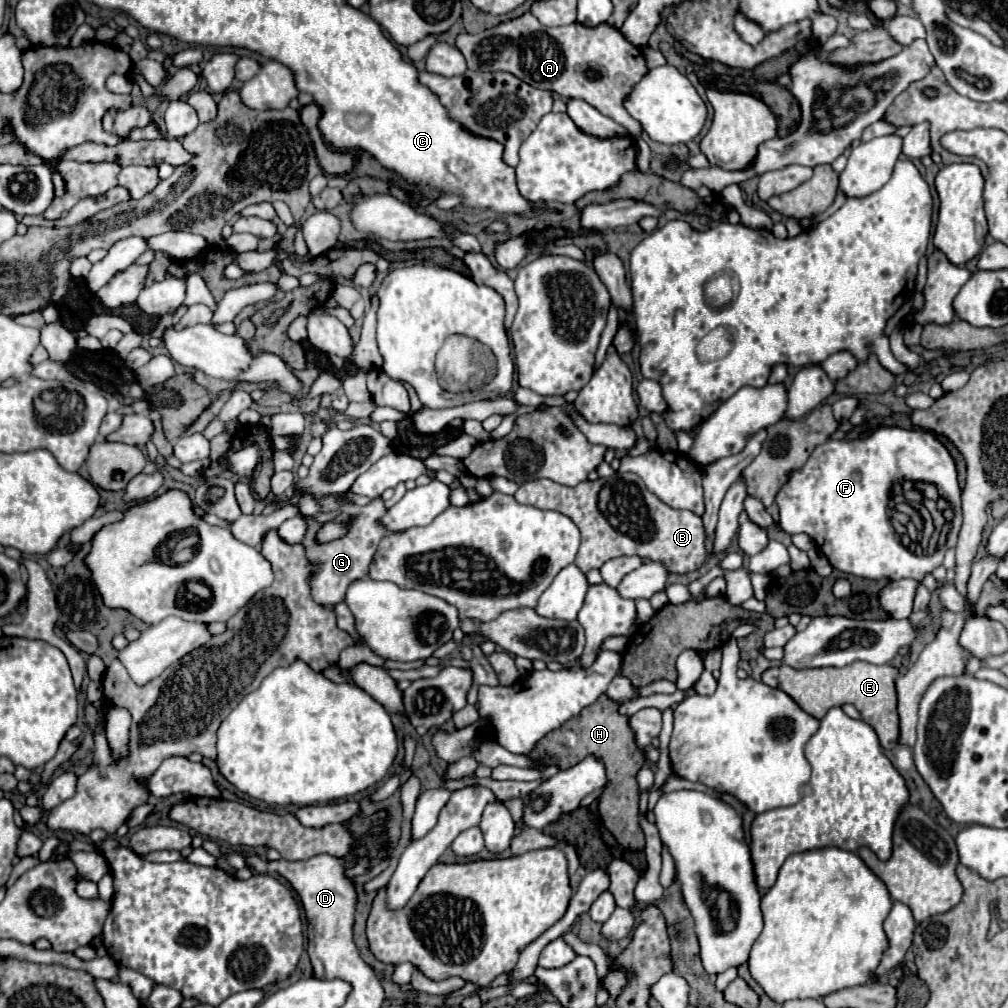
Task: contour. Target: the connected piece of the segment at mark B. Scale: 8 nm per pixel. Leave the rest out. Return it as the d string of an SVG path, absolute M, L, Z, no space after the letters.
M615 473L611 479L583 481L577 487L563 487L551 479L535 479L523 483L517 489L515 499L537 509L559 511L579 527L581 547L575 565L583 573L621 555L663 559L671 567L671 573L695 571L707 559L701 517L665 505L635 473Z

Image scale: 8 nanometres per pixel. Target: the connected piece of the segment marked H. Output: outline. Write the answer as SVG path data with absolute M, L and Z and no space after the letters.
M601 695L591 707L585 707L575 719L567 721L563 727L539 739L527 757L539 761L543 767L557 765L559 771L565 771L581 763L587 755L595 755L607 771L607 785L599 797L599 813L603 825L611 831L619 845L631 851L643 851L645 835L639 827L639 787L635 775L645 765L645 755L635 745L631 729L627 727L627 717L619 715L617 709L619 703L607 699L607 695Z

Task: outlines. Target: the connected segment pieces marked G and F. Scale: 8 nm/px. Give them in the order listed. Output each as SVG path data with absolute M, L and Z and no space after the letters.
M321 499L323 503L323 509L329 511L329 509L339 509L343 515L339 515L337 519L339 521L349 521L351 515L357 515L355 521L351 521L351 527L349 527L349 533L343 537L343 539L337 539L337 541L331 541L327 545L317 545L315 543L315 531L319 529L319 525L311 519L307 519L309 523L309 531L303 539L303 545L307 547L307 557L315 563L321 563L321 571L311 579L311 595L317 603L321 605L337 605L341 601L345 601L345 593L347 593L347 587L357 581L357 579L363 579L367 577L369 573L369 565L373 561L373 555L375 555L375 549L381 541L381 537L385 535L385 531L377 525L379 517L387 511L385 505L383 505L383 499L373 499L367 507L359 507L359 505L343 505L335 499Z
M879 427L865 439L831 439L815 447L815 451L811 453L811 457L807 459L803 467L789 471L789 479L779 489L777 499L775 499L779 505L779 527L789 535L807 533L823 551L823 555L829 559L829 563L843 573L867 577L867 579L909 577L915 581L923 581L927 573L931 573L943 563L945 551L949 547L955 547L959 524L953 520L952 527L947 533L947 541L935 545L935 543L929 543L927 535L917 533L915 537L911 537L911 533L905 533L905 529L899 529L899 521L891 523L887 514L888 494L892 491L893 485L901 484L906 480L927 481L927 483L935 484L939 497L947 499L953 511L961 511L961 489L957 483L957 469L955 469L953 457L933 433L921 431L921 429L907 431L899 427Z

